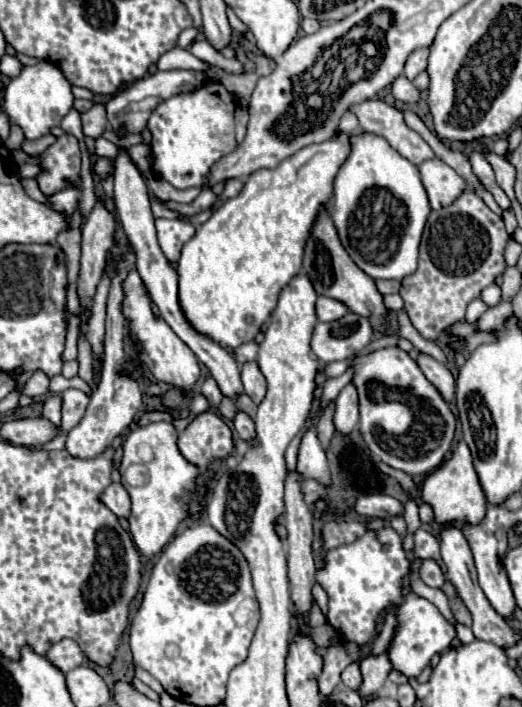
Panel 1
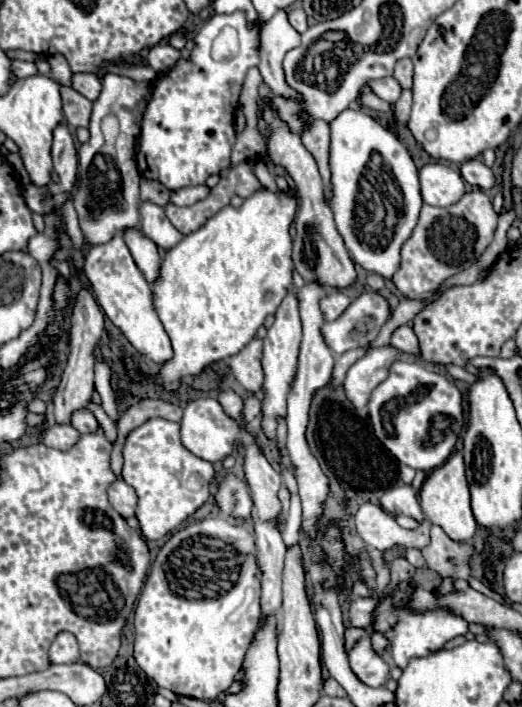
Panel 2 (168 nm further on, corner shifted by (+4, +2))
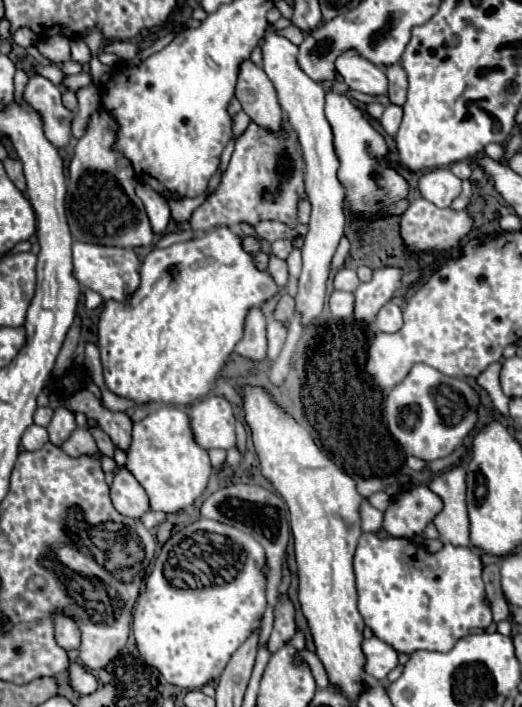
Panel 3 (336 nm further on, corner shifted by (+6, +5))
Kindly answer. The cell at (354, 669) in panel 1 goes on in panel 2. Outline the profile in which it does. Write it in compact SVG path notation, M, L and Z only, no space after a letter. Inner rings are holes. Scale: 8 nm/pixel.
M363 635L359 643L353 645L349 659L351 659L351 669L355 671L355 675L369 687L381 687L389 679L389 665L373 649L371 635Z

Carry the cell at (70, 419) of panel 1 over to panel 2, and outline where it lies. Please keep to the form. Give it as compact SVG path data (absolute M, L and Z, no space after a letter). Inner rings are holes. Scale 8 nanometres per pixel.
M87 409L75 411L75 413L73 413L73 419L71 419L71 425L73 425L81 435L99 429L99 423L97 423L95 415L93 415L91 411L87 411Z

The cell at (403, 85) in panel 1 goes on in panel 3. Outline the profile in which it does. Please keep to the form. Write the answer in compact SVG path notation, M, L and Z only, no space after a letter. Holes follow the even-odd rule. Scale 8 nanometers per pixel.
M345 52L337 58L337 72L355 92L365 92L371 96L387 96L387 76L383 68L377 68L369 60L361 60L357 52Z

